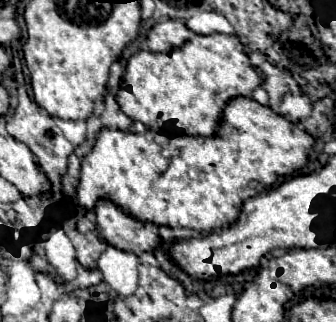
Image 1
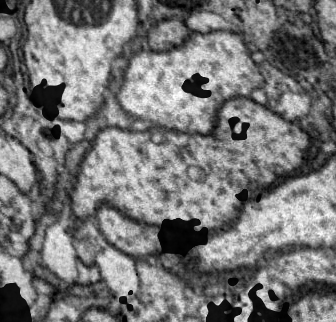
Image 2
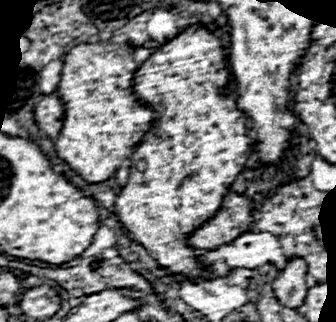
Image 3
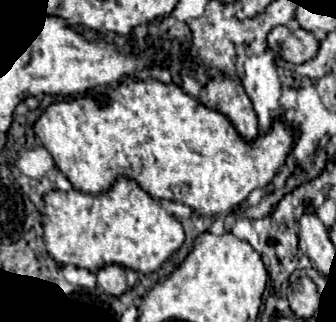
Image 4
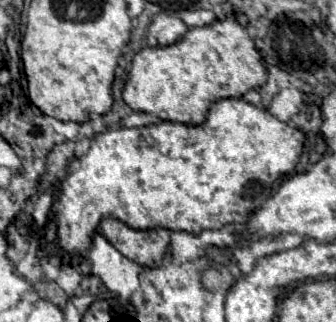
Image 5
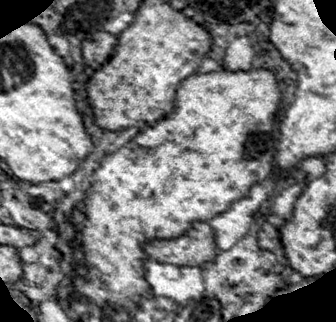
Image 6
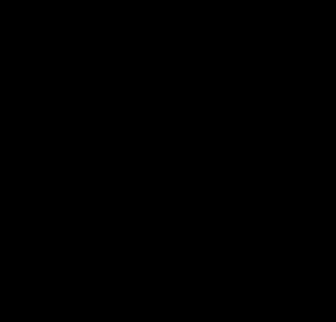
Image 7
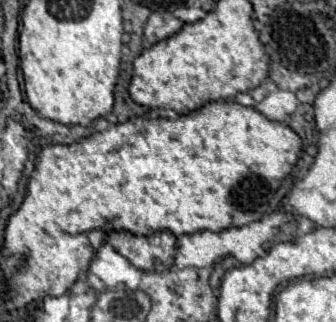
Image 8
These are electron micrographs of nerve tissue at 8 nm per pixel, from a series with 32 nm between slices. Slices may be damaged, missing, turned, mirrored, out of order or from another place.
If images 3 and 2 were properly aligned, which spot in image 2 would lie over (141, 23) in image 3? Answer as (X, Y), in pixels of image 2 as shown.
(286, 84)

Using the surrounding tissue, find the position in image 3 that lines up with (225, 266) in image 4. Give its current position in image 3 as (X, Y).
(66, 223)

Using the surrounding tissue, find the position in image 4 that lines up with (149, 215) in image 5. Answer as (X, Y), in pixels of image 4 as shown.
(208, 120)

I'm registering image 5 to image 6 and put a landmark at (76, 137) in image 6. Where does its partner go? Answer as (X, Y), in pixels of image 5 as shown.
(100, 94)

